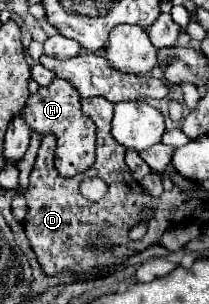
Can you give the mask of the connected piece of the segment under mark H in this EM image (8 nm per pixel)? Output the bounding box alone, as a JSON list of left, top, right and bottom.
[24,79,96,177]

